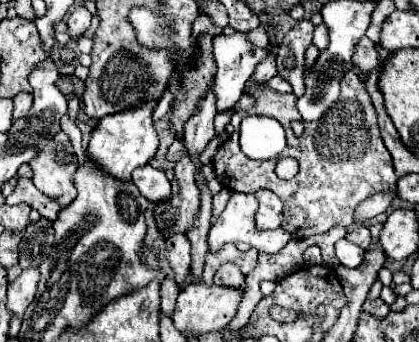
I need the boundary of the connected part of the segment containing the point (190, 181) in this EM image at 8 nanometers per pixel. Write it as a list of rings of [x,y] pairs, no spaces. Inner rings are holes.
[[[184,157],[178,161],[174,173],[180,181],[180,191],[168,201],[156,203],[154,219],[164,239],[176,233],[186,233],[190,227],[194,227],[194,215],[200,211],[200,191],[194,181],[194,171],[196,165],[190,159]]]

